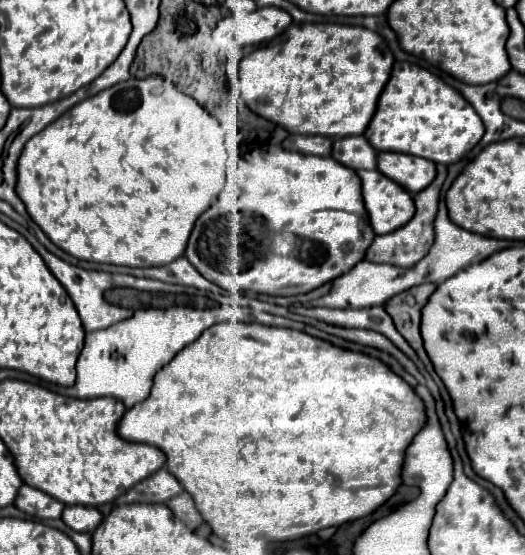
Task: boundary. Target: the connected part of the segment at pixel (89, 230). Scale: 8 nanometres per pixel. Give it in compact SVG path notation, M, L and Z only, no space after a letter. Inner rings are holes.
M150 75L146 79L128 79L122 83L116 83L94 97L88 97L74 105L70 111L66 111L62 117L58 117L52 125L48 125L44 131L34 135L26 145L18 159L18 185L16 193L24 201L28 213L32 219L42 227L42 231L50 237L50 241L60 247L62 251L70 253L72 257L94 261L94 263L110 263L110 265L126 265L126 267L154 267L170 263L172 259L178 259L184 249L186 241L190 237L190 231L196 223L196 219L214 203L218 193L222 191L226 181L226 147L224 147L224 127L206 113L196 99L180 93L174 83L162 75Z

